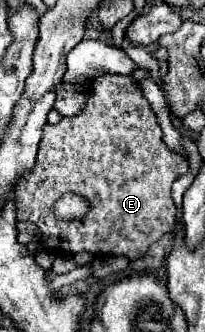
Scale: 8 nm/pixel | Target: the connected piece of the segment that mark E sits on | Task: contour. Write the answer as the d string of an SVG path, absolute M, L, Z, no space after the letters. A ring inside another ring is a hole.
M100 76L90 86L90 98L82 114L62 118L60 124L46 124L36 164L16 184L18 220L34 222L44 234L42 246L56 254L76 254L88 250L94 256L126 256L128 260L140 258L162 234L170 232L176 222L176 206L170 196L172 182L186 174L188 162L172 152L162 140L162 128L152 112L148 100L142 96L138 80L130 76ZM74 192L88 200L88 212L82 220L58 220L52 212L54 202L64 194Z

